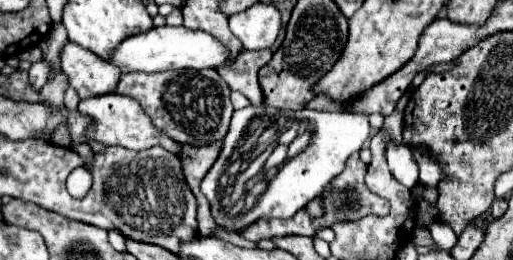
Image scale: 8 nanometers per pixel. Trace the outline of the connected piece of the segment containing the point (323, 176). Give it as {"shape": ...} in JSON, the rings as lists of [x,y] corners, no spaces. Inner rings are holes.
{"shape":[[[249,106],[249,108],[243,108],[243,110],[237,110],[233,114],[233,122],[231,122],[231,128],[223,140],[223,146],[221,146],[221,154],[217,158],[217,162],[211,166],[209,174],[203,178],[201,182],[201,192],[205,194],[205,198],[209,200],[211,204],[211,216],[215,220],[215,224],[219,228],[225,228],[229,232],[235,232],[239,234],[241,230],[247,227],[261,218],[293,218],[293,214],[297,214],[301,208],[307,206],[307,202],[311,202],[329,182],[331,178],[335,178],[337,174],[341,174],[341,170],[345,168],[345,162],[347,158],[361,150],[365,140],[369,138],[369,116],[365,114],[351,114],[348,111],[319,111],[319,110],[269,110],[267,106]],[[261,114],[267,114],[267,116],[273,116],[273,114],[281,114],[281,116],[289,116],[291,120],[309,120],[313,123],[313,135],[307,148],[297,154],[293,160],[289,160],[287,164],[279,169],[276,176],[269,182],[267,190],[259,196],[257,204],[244,213],[239,214],[237,218],[229,218],[229,214],[221,208],[221,198],[219,198],[219,178],[223,174],[223,168],[225,168],[225,162],[227,158],[233,154],[235,150],[235,144],[241,140],[241,136],[245,134],[245,128],[249,128],[249,122],[255,118],[255,116],[261,116]]]}

